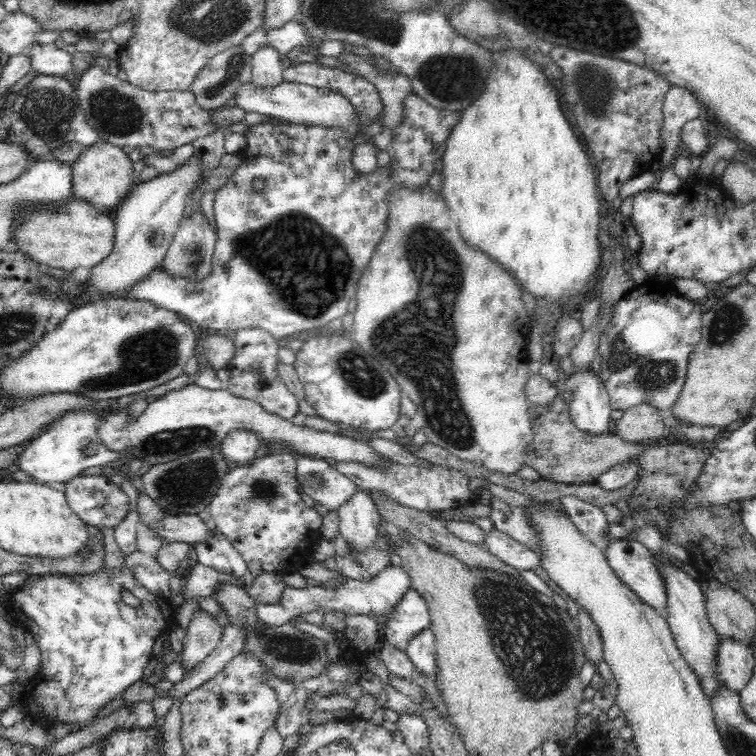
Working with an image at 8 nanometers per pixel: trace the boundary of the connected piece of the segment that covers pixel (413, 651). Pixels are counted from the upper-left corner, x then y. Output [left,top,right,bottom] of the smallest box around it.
[406,629,438,683]

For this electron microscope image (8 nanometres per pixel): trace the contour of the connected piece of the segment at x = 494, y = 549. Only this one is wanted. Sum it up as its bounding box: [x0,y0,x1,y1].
[486,530,539,570]

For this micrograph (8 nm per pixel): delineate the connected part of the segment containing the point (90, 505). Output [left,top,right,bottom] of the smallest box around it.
[61,475,131,531]

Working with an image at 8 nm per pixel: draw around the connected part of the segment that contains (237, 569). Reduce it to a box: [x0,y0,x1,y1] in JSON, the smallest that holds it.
[194,533,249,584]

